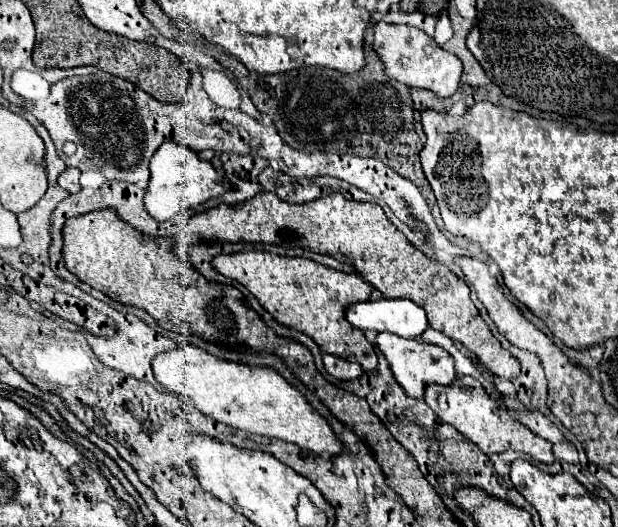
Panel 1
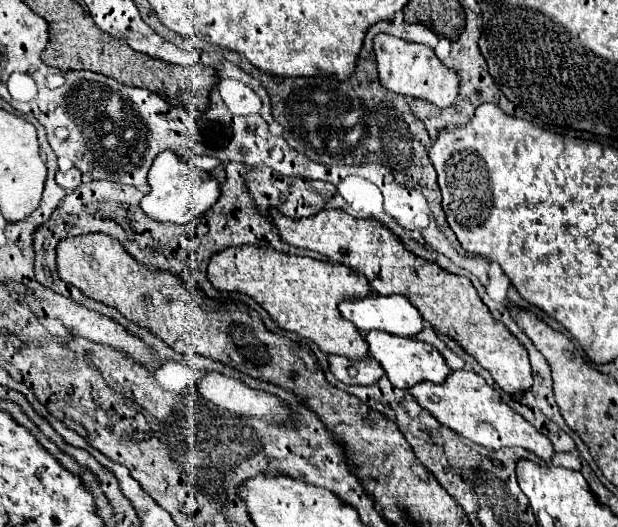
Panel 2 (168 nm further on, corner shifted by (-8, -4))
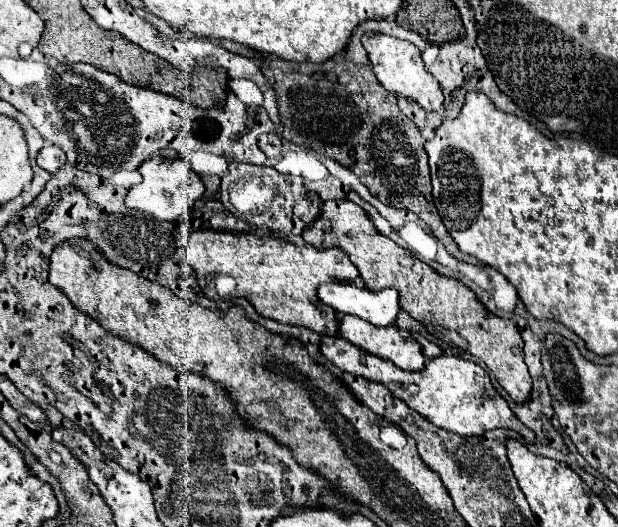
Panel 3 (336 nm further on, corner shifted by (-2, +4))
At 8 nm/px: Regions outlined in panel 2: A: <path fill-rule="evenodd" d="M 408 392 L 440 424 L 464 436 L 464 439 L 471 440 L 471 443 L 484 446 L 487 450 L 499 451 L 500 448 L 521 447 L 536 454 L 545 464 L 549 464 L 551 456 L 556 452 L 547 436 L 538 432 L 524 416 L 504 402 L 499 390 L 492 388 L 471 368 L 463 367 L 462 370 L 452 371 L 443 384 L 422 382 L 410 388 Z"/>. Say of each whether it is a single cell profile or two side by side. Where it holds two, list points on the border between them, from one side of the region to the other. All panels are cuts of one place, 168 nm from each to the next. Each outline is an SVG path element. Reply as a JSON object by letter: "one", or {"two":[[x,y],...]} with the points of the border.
{"A":"one"}

